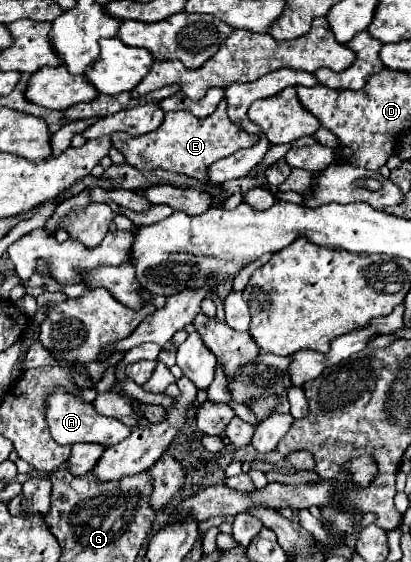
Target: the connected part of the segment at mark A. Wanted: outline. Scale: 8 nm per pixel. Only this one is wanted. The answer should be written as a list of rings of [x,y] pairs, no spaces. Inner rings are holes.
[[[56,389],[52,397],[48,397],[48,409],[46,409],[46,421],[50,427],[50,435],[58,445],[72,445],[72,443],[98,443],[102,447],[112,447],[126,439],[132,433],[132,427],[124,425],[118,419],[108,419],[104,415],[98,415],[90,403],[78,401],[72,393],[64,389]]]

